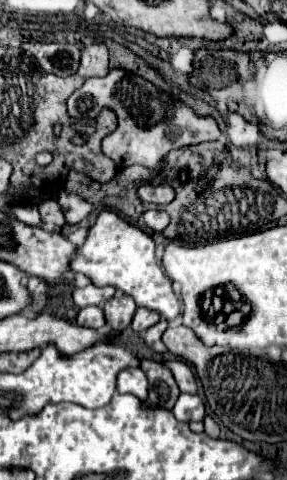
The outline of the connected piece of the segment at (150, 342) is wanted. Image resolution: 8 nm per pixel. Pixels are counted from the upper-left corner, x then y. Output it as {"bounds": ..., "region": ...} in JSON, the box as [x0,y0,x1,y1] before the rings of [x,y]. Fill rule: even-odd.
{"bounds":[145,320,167,352],"region":[[[159,320],[155,326],[151,326],[147,332],[145,332],[145,344],[151,348],[151,350],[155,350],[155,352],[165,352],[167,348],[163,346],[163,342],[161,342],[161,334],[165,332],[165,328],[167,328],[167,320]]]}

